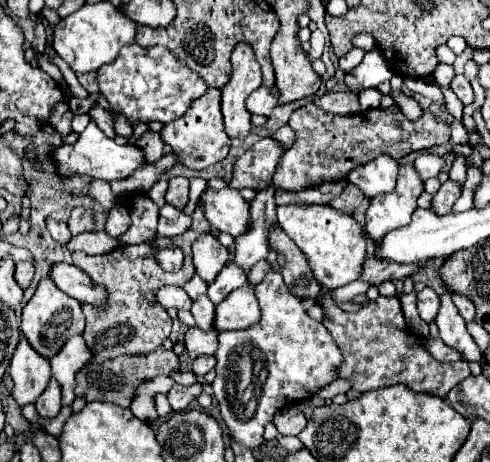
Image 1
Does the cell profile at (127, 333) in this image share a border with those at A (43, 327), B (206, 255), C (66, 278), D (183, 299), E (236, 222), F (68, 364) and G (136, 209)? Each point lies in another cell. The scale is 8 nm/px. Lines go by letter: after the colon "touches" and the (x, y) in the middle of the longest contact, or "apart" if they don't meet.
A: touches (84, 319)
B: touches (192, 253)
C: touches (96, 282)
D: touches (168, 285)
E: touches (204, 215)
F: touches (88, 347)
G: touches (140, 243)

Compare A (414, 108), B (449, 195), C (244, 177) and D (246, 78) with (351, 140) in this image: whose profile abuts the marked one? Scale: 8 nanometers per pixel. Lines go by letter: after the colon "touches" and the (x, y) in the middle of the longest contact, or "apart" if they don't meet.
A: touches (403, 113)
B: apart
C: touches (277, 164)
D: apart

